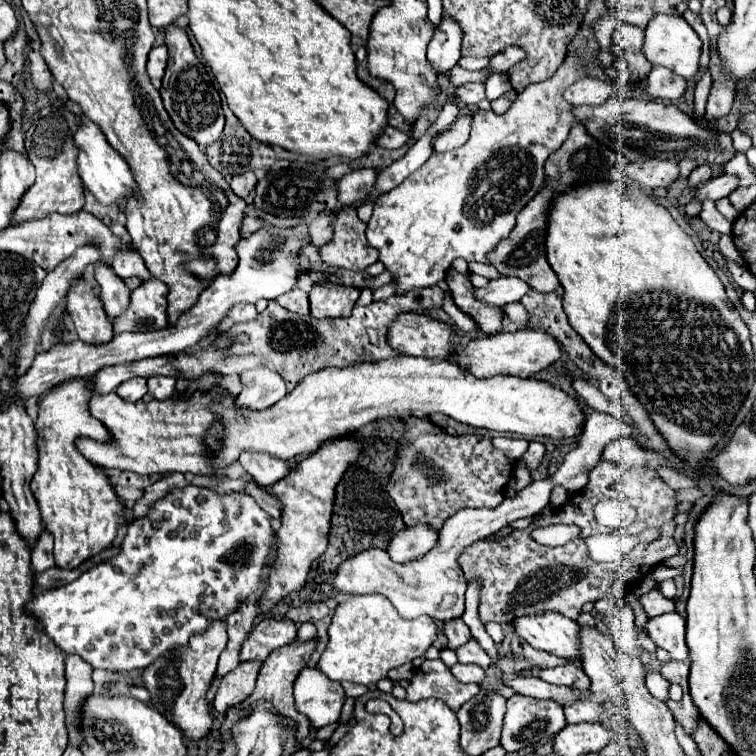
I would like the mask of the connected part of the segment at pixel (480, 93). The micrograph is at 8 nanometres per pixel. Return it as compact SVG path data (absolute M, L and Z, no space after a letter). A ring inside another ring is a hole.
M474 82L474 84L464 84L460 88L456 88L456 98L470 106L470 104L478 104L480 100L484 100L484 84L482 82Z

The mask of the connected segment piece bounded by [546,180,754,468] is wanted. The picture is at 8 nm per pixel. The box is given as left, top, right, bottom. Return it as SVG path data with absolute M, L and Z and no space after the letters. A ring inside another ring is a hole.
M606 180L602 184L588 184L586 188L570 188L566 196L558 196L554 200L554 208L550 210L550 220L546 228L546 258L550 262L550 268L556 272L562 288L564 288L564 312L568 316L570 326L582 336L582 340L592 348L592 352L604 360L608 366L616 368L618 374L626 378L638 400L644 404L648 410L650 418L654 420L656 428L668 442L670 450L686 460L692 466L702 466L710 460L714 444L726 434L728 424L736 416L736 412L742 406L742 400L746 398L752 382L754 382L754 354L752 354L752 344L750 344L750 334L746 324L742 322L740 314L728 300L724 286L716 272L708 266L708 262L700 256L696 250L692 238L674 222L670 212L656 204L652 198L648 198L640 188L636 186L626 186L616 180Z

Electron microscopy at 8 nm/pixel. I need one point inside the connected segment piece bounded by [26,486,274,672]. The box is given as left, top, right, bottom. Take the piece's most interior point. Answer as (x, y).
(196, 555)

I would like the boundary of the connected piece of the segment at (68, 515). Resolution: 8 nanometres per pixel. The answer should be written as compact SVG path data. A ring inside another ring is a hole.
M68 380L56 390L48 390L38 402L38 472L32 478L30 490L38 502L44 528L54 536L54 562L58 568L72 570L80 562L106 550L116 538L118 526L124 524L124 504L118 502L118 494L104 474L96 472L96 466L88 462L74 446L74 440L88 436L100 442L108 442L110 434L88 412L88 398L92 396L90 380Z

